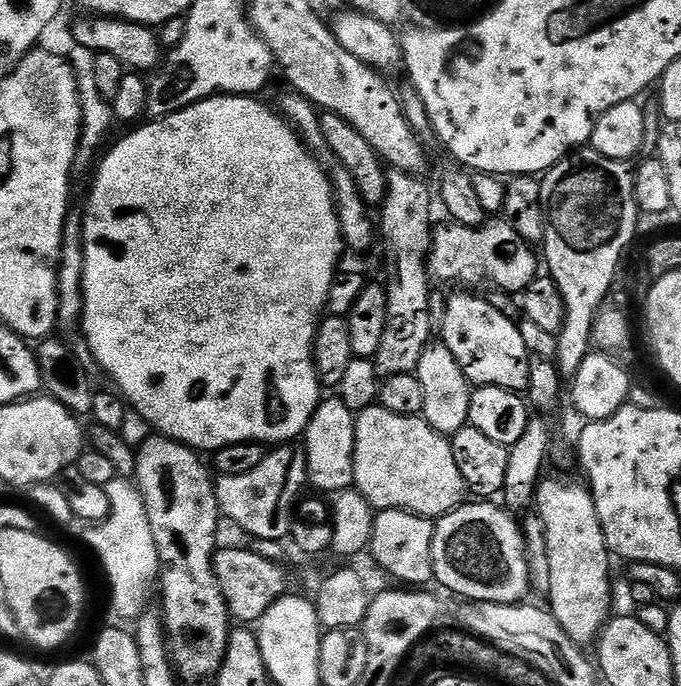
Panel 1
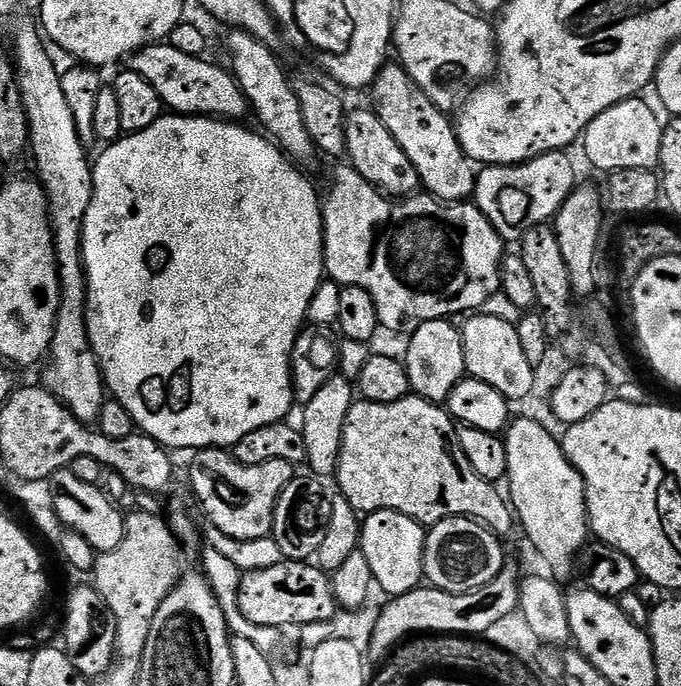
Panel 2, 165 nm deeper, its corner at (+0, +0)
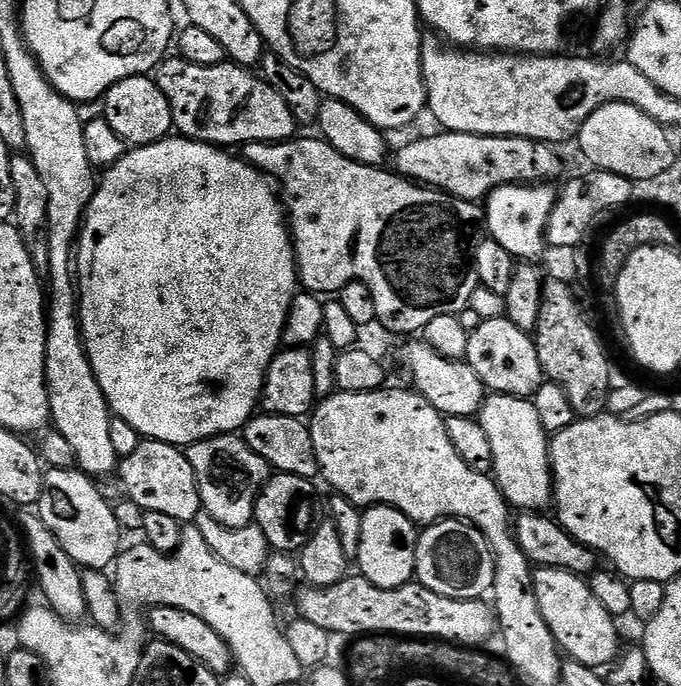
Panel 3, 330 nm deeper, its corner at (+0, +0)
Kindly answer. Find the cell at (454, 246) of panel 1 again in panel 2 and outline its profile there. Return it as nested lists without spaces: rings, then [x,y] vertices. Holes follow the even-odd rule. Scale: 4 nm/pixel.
[[[350,166],[336,168],[332,172],[332,181],[328,184],[328,193],[322,196],[322,211],[324,213],[324,271],[331,279],[341,286],[362,286],[374,298],[374,306],[378,310],[378,322],[380,328],[389,328],[392,332],[409,331],[410,326],[430,322],[431,320],[442,320],[445,318],[456,318],[459,312],[464,314],[475,313],[491,295],[500,291],[500,261],[506,255],[505,241],[501,239],[491,222],[484,216],[482,210],[472,202],[461,202],[459,204],[445,204],[436,199],[435,196],[417,194],[393,202],[383,192],[379,192],[362,174],[358,174]]]

